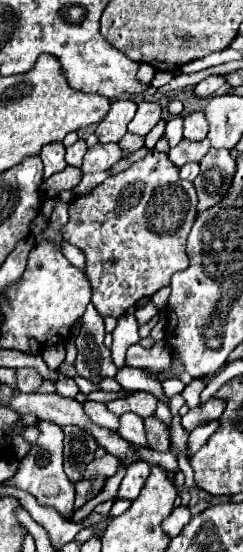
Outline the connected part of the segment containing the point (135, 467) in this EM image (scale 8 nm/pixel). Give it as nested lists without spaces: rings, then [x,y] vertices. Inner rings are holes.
[[[134,462],[132,466],[126,468],[126,476],[122,478],[120,482],[120,488],[118,488],[118,496],[120,500],[136,500],[146,478],[150,474],[150,466],[146,462]]]

